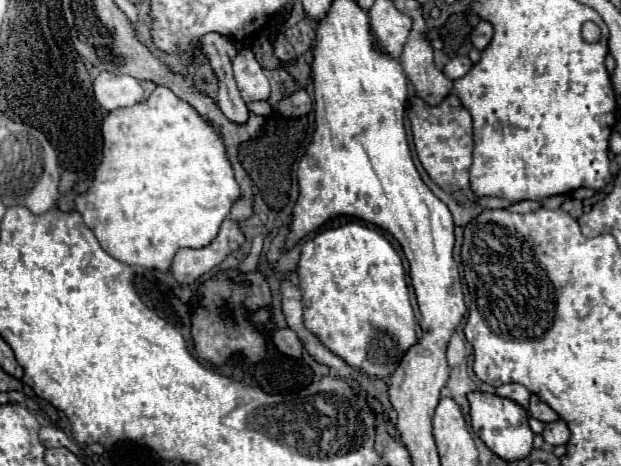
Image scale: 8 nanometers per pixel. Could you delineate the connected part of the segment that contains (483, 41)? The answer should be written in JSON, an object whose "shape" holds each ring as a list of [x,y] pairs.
{"shape":[[[479,22],[479,26],[471,32],[471,42],[475,48],[479,50],[485,50],[489,46],[489,42],[493,40],[493,28],[489,22]]]}

